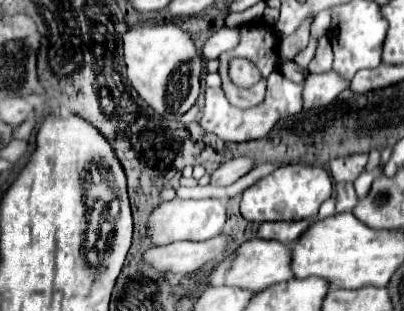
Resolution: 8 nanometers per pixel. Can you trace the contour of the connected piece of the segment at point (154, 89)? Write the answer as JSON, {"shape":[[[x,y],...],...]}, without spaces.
{"shape":[[[159,23],[159,25],[137,25],[133,29],[129,29],[123,35],[123,59],[127,65],[127,77],[133,85],[133,89],[139,93],[139,97],[159,115],[169,117],[167,111],[167,103],[165,103],[165,91],[167,91],[167,81],[173,75],[173,71],[179,65],[189,65],[189,85],[193,91],[195,87],[195,95],[191,95],[191,103],[197,101],[199,95],[199,77],[203,71],[203,59],[199,55],[199,51],[195,49],[195,43],[191,41],[189,33],[185,33],[179,25],[175,23]]]}

